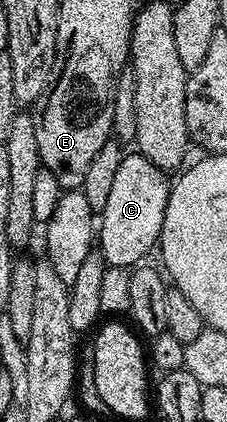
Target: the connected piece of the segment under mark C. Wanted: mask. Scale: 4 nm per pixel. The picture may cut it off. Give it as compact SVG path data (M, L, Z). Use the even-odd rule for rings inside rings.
M137 153L123 154L112 190L108 192L108 205L100 212L100 226L96 231L100 254L109 266L133 269L145 260L142 258L153 247L155 250L159 246L171 186L171 176L152 165L152 161Z

